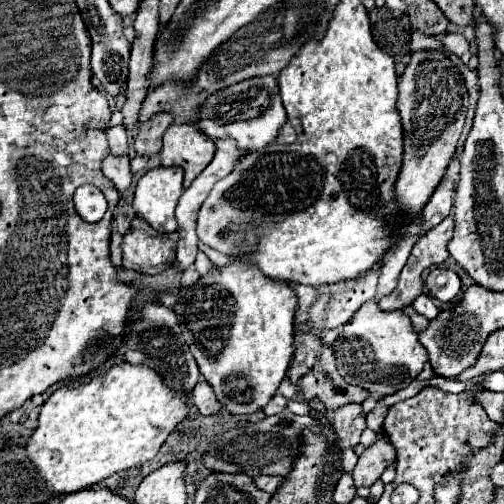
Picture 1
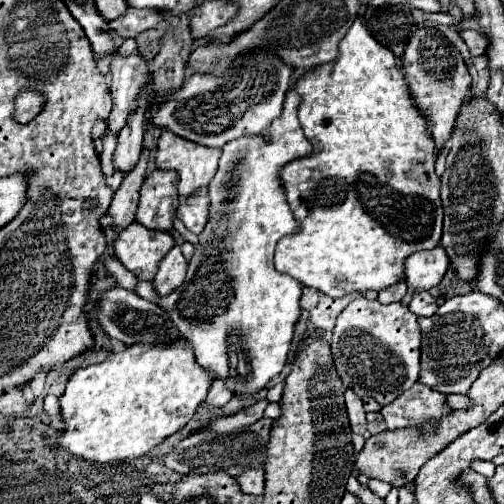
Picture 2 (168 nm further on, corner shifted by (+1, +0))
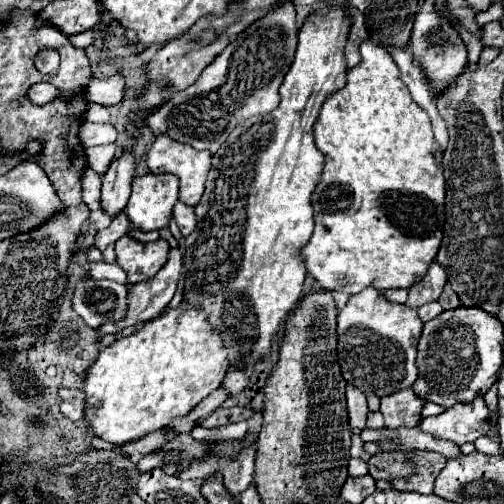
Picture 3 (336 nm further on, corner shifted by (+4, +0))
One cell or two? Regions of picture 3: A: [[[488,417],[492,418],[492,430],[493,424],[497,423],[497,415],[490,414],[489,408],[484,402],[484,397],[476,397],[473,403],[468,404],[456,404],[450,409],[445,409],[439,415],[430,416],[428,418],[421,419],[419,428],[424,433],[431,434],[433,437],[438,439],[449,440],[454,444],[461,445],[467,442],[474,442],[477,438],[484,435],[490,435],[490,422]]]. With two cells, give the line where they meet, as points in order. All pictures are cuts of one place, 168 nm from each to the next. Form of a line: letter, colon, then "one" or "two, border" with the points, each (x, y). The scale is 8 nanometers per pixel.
A: one

